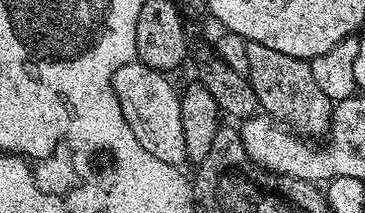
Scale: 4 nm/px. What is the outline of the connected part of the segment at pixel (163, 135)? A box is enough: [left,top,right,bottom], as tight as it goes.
[113,59,187,166]

